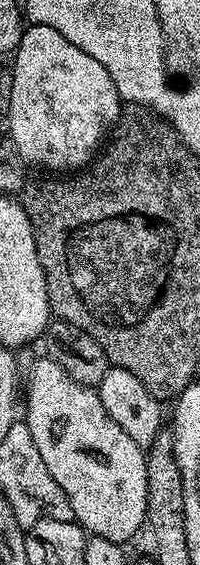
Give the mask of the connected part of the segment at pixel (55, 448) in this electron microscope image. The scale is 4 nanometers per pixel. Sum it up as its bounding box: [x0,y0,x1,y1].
[24,356,148,544]

